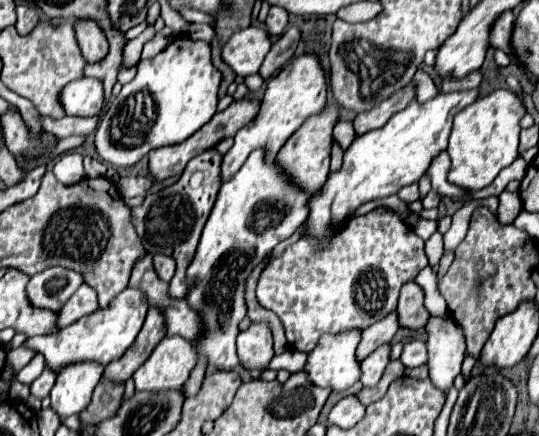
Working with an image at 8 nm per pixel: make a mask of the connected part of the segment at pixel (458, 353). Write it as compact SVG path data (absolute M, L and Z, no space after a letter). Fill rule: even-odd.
M432 317L426 325L428 339L428 367L430 381L442 393L448 393L454 385L454 379L460 375L462 359L466 353L464 333L460 325L448 317Z

